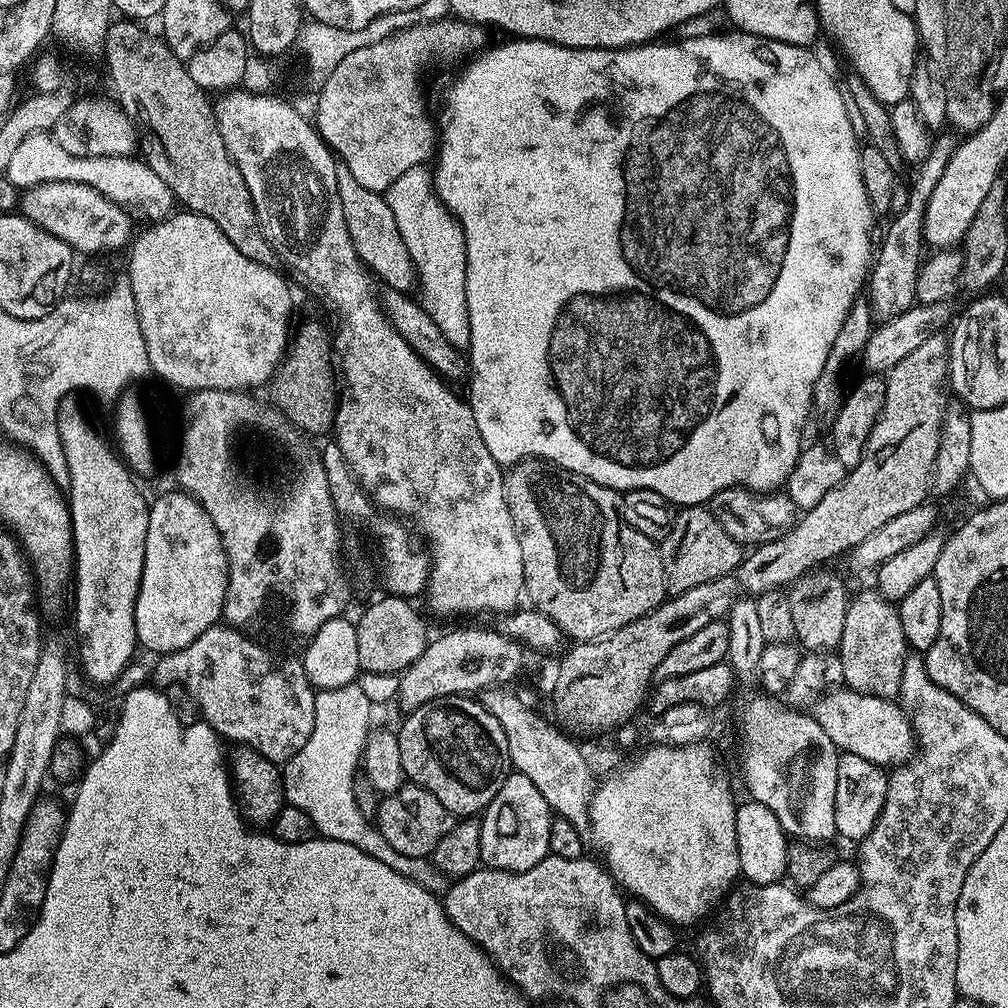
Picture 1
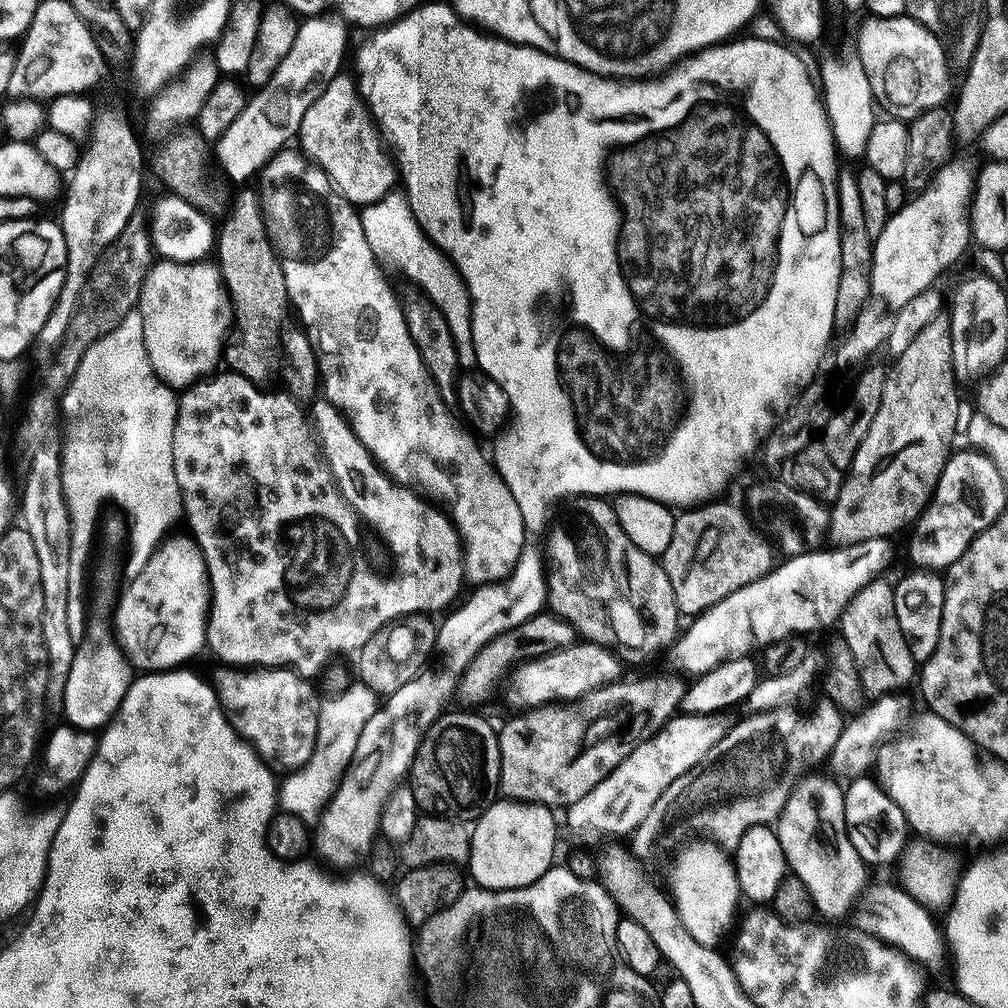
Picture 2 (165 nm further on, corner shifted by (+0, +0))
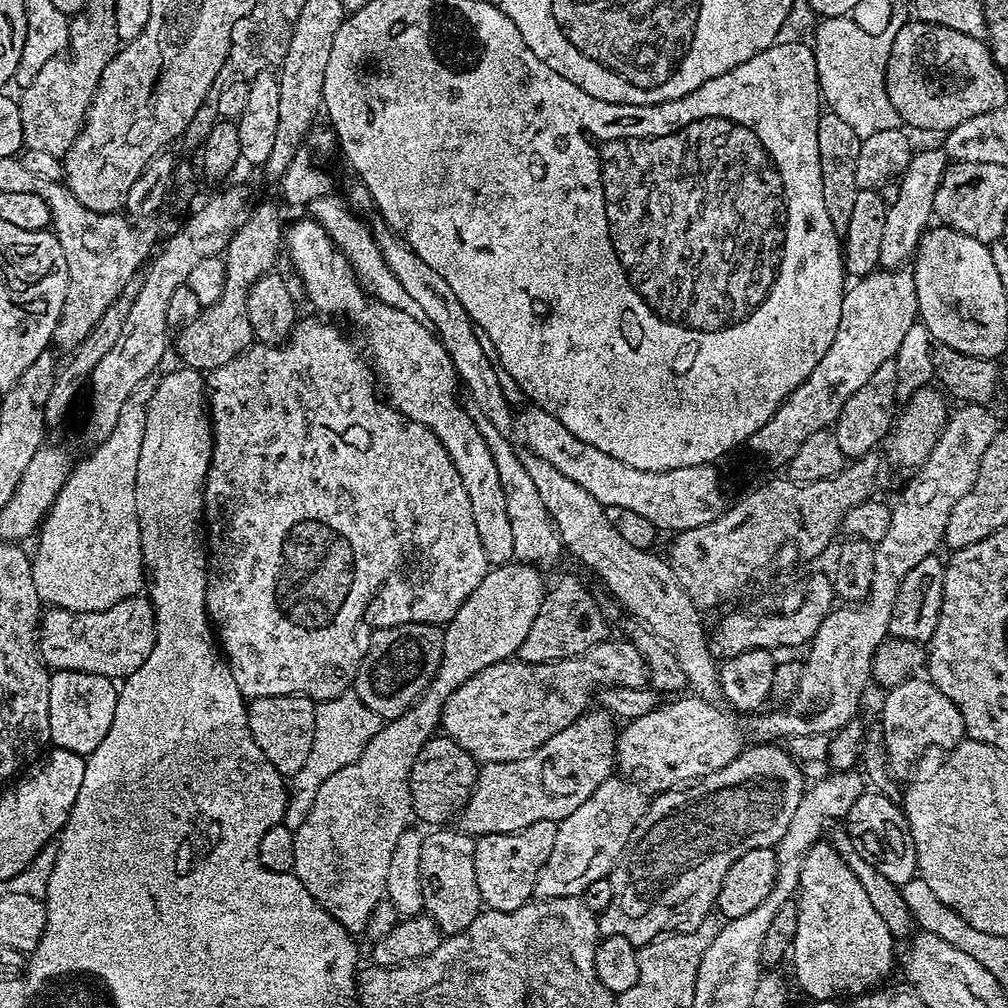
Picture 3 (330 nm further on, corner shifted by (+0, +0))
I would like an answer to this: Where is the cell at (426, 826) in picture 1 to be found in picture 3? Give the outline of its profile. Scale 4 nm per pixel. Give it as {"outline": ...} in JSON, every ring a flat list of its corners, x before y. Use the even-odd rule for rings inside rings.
{"outline":[[452,826,437,827,423,842,420,874,422,898,427,915,435,920,444,936,453,936,455,932,461,932,472,927,474,918,481,915,482,901,478,890,478,874,474,874,476,840,463,830,448,827]]}

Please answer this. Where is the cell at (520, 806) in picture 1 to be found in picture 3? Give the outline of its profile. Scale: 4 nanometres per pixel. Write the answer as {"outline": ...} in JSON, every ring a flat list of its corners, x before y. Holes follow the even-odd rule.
{"outline":[[557,821,534,822,534,826,526,826,517,832,495,832,489,836,481,836,476,840,474,850,474,874,478,874,478,890,480,899,493,912,509,912,518,910,518,906,529,903,533,899,538,874,542,866,546,866,546,858,550,858,550,850,554,850,554,834]]}

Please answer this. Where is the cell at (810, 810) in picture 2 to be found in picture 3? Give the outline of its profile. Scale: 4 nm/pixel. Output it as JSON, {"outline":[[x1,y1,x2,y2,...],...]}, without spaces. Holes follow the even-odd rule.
{"outline":[[817,842,802,866,798,934,794,934,790,953,790,964,792,960,805,994,813,1001,835,1000,875,989,892,972,892,943,892,932,870,906,870,897,854,870,831,843]]}

